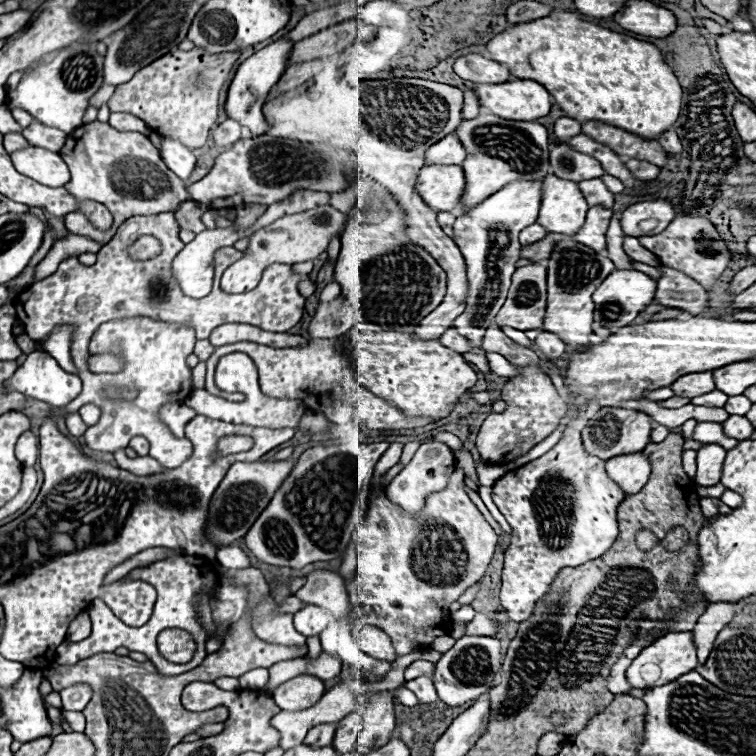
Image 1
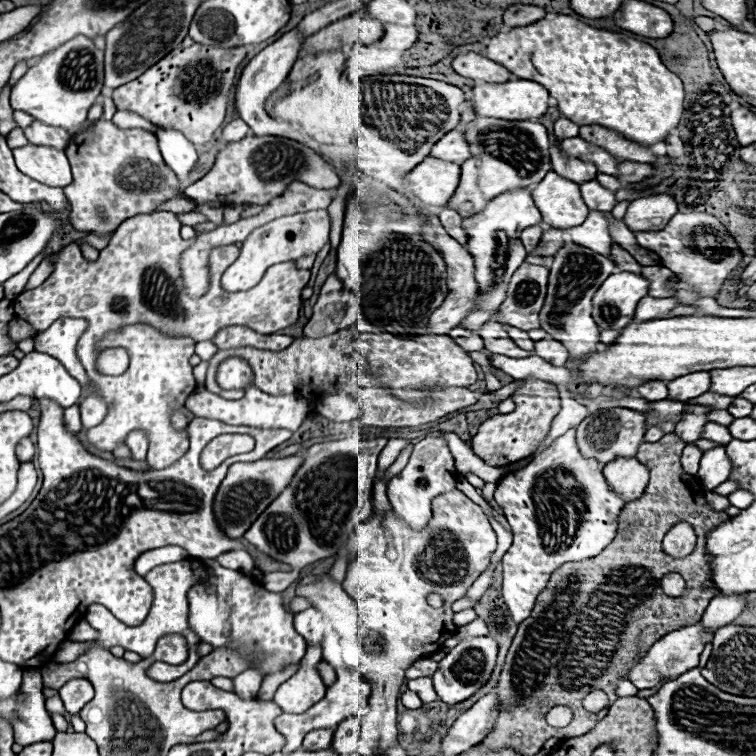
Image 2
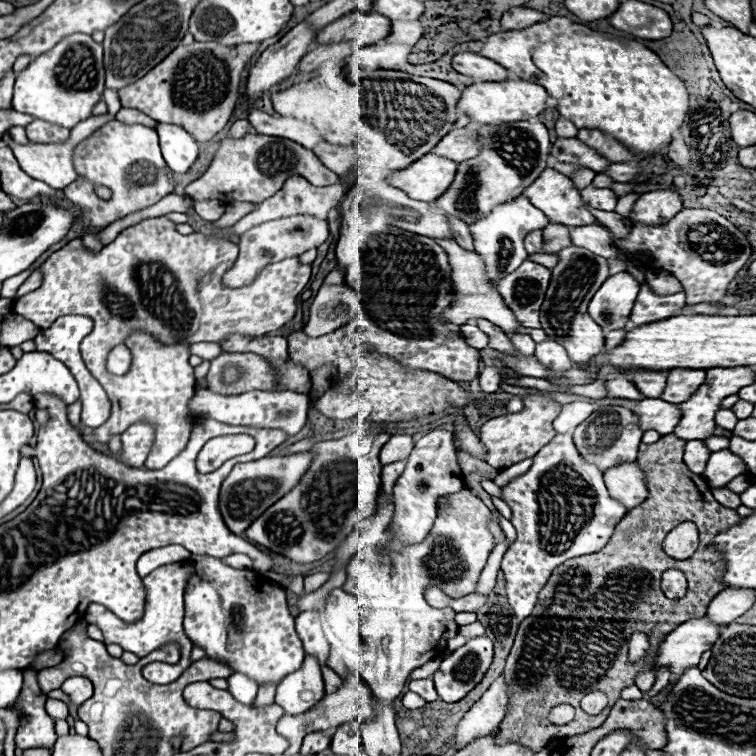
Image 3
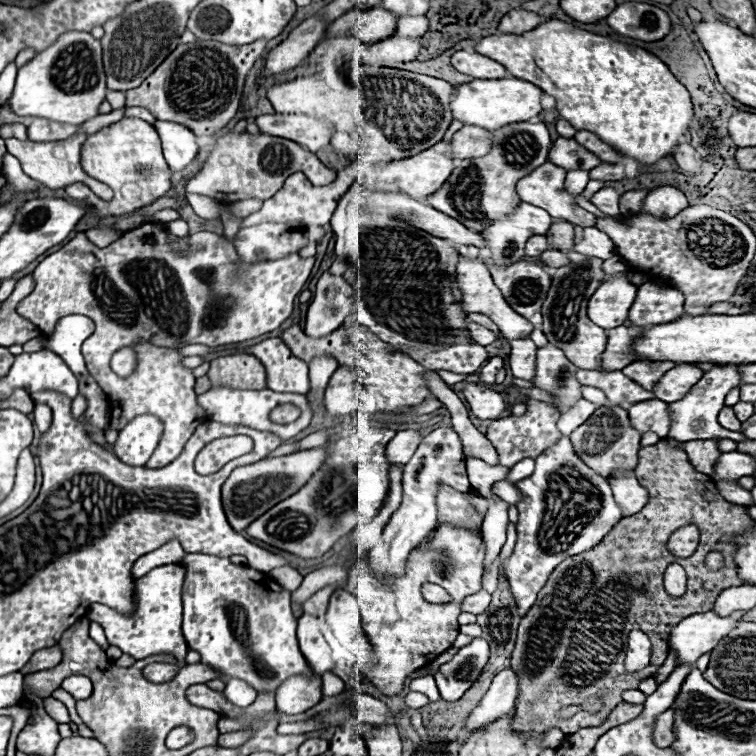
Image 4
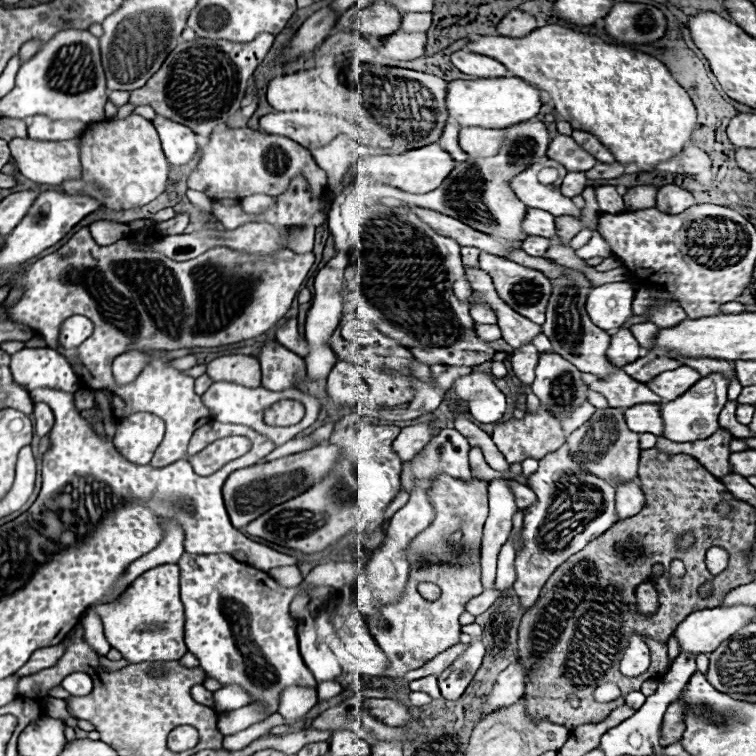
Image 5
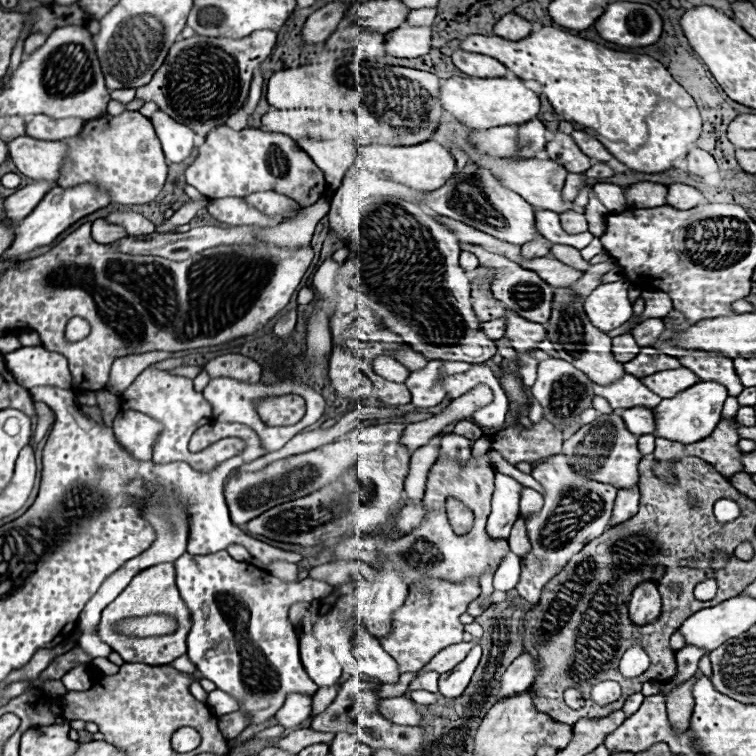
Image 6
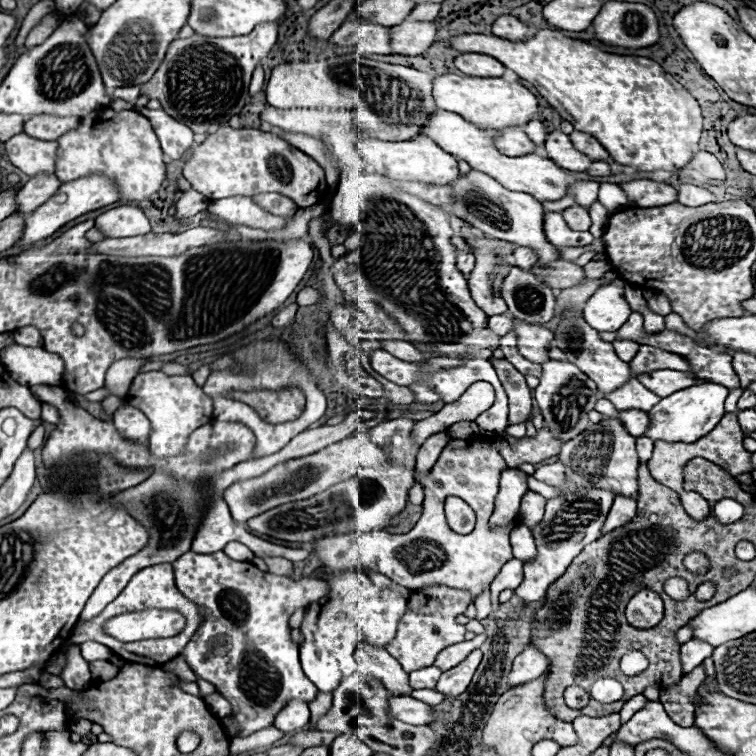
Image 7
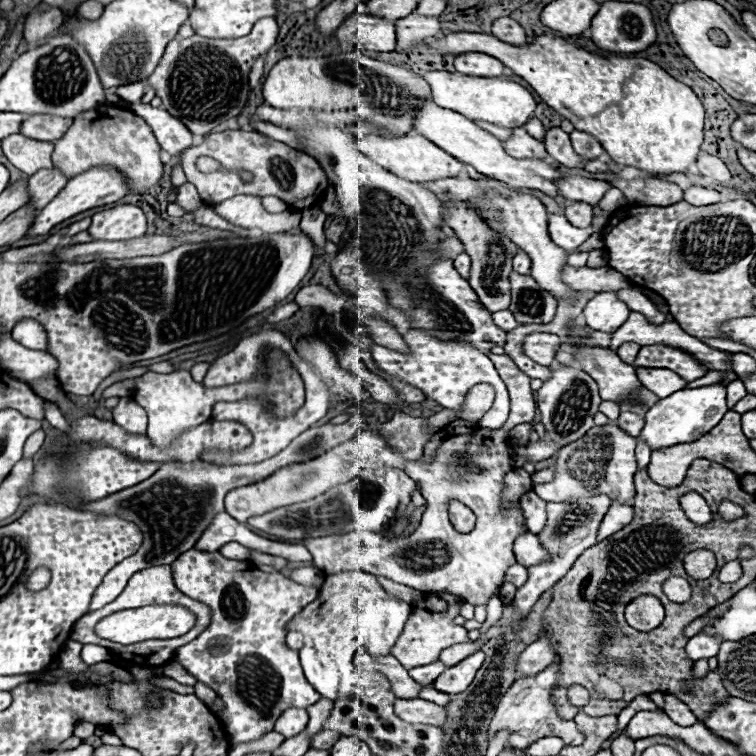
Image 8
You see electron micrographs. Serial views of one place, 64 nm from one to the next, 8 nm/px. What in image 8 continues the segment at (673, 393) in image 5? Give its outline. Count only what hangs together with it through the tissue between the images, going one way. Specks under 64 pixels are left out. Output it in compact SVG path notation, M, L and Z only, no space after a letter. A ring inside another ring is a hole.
M638 368L636 374L638 374L638 380L642 382L642 386L648 388L650 392L654 392L658 398L670 396L672 392L688 386L686 380L682 380L676 372L672 372L668 368Z

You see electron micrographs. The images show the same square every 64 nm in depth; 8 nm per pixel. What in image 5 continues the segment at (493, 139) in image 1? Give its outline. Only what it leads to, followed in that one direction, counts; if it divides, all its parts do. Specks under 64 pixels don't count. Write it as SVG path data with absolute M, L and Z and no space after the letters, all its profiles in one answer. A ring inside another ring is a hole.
M520 122L506 128L504 134L504 144L496 156L468 158L452 170L452 174L440 184L440 188L428 194L406 194L396 190L396 198L452 216L468 224L470 228L476 228L478 232L504 236L508 240L522 238L520 222L526 214L526 204L516 198L510 188L510 180L516 176L516 172L524 170L528 164L536 164L536 160L546 156L550 138L544 122Z

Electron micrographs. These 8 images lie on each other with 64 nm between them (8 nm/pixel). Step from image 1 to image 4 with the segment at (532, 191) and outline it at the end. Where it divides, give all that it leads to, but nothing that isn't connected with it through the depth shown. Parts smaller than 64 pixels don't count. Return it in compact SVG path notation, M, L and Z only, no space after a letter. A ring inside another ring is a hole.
M520 202L518 208L480 230L496 268L508 268L524 258L524 244L534 234L546 234L552 218L542 208Z

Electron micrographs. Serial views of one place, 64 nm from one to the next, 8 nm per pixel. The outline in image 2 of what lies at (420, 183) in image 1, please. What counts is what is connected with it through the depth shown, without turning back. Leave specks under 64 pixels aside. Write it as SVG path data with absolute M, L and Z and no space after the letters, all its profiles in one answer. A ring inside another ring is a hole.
M424 158L408 176L406 188L428 206L446 208L456 184L460 184L460 166L436 158Z

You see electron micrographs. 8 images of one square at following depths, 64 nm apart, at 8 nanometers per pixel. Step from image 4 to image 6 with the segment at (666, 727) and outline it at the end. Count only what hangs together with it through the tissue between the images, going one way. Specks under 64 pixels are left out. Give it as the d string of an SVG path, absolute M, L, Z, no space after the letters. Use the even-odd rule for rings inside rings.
M696 676L686 680L684 684L680 684L676 690L672 690L665 697L666 708L668 708L668 722L672 724L672 728L676 728L676 732L688 730L690 714L692 714L692 708L694 708L694 700L692 700L694 680L696 680Z

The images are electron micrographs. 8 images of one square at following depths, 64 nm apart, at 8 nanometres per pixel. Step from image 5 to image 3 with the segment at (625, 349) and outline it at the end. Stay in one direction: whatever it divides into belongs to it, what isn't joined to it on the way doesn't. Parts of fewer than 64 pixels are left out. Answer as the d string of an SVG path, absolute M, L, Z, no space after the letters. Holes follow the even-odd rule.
M610 330L610 332L606 332L606 336L604 336L606 338L606 350L612 350L618 344L622 344L624 336L626 336L626 330Z

